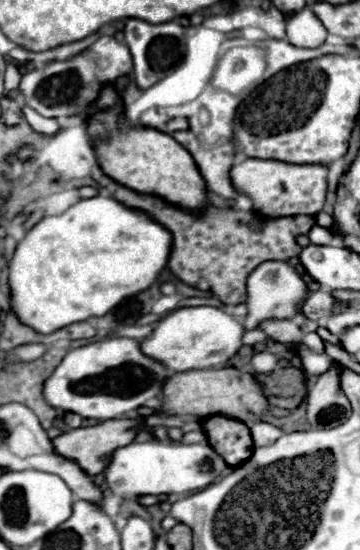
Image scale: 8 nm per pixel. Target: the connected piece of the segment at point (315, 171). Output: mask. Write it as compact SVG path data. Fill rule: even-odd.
M245 158L231 168L231 180L237 190L253 198L253 210L263 216L295 216L317 214L327 198L327 164L283 164L279 160L251 160Z

